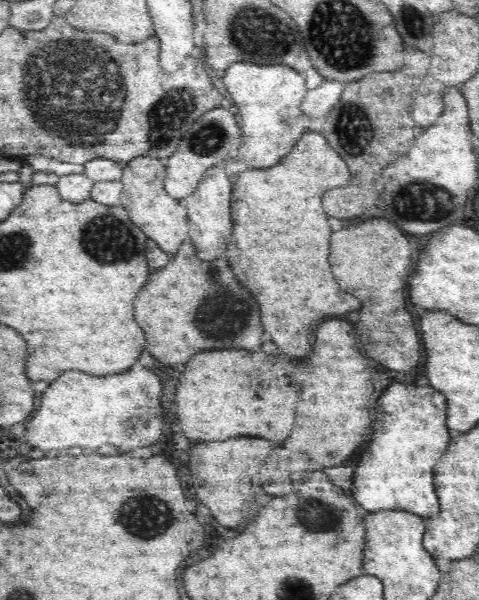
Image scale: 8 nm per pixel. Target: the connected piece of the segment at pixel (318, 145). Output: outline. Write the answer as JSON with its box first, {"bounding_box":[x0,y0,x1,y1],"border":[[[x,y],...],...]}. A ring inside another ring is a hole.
{"bounding_box":[227,133,361,357],"border":[[[309,133],[305,135],[305,139],[301,139],[301,143],[297,143],[295,149],[281,159],[281,163],[276,163],[269,169],[245,171],[233,183],[231,215],[235,227],[233,239],[227,249],[227,257],[233,271],[239,271],[235,273],[237,279],[241,279],[241,283],[245,283],[245,287],[251,287],[249,291],[257,295],[257,301],[261,303],[261,319],[265,331],[273,337],[273,343],[277,343],[283,349],[283,353],[291,357],[305,357],[311,351],[309,337],[313,321],[361,309],[359,299],[347,295],[343,289],[337,289],[329,265],[331,227],[325,221],[327,219],[325,211],[321,209],[321,197],[325,191],[333,187],[343,187],[353,179],[347,163],[339,157],[337,151],[333,151],[333,147],[329,147],[329,141],[319,133]]]}

